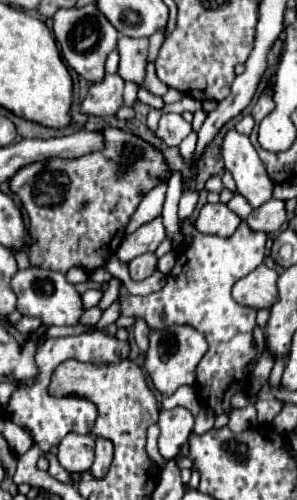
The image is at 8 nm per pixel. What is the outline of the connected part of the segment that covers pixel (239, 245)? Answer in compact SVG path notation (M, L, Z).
M191 217L183 221L183 235L191 239L183 245L183 249L179 249L177 263L167 275L165 287L145 297L135 297L121 287L121 315L143 319L151 331L171 325L191 325L203 333L209 349L197 365L197 389L203 397L207 397L207 407L211 407L213 413L223 415L233 409L231 397L247 389L247 381L251 379L251 371L257 361L257 343L253 337L257 309L235 303L231 297L231 287L237 279L263 263L267 237L261 231L249 231L245 221L229 239L201 235Z

